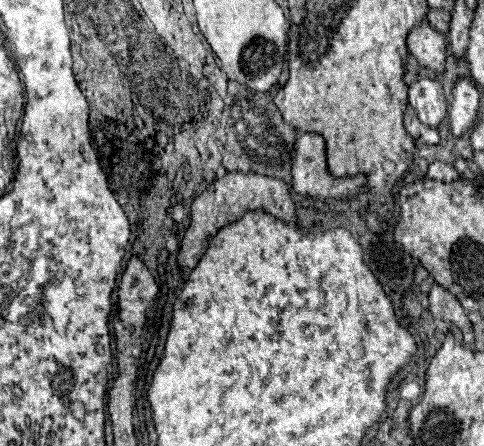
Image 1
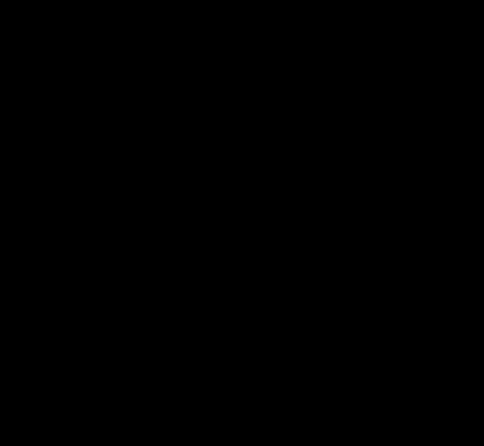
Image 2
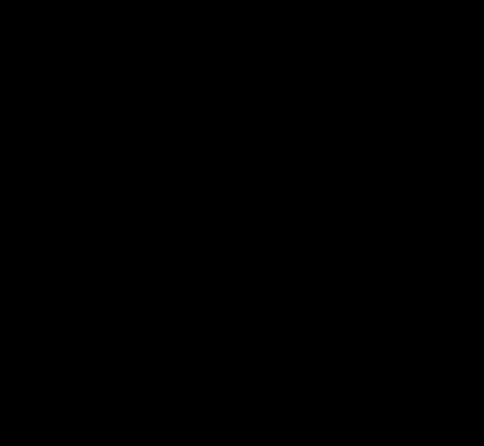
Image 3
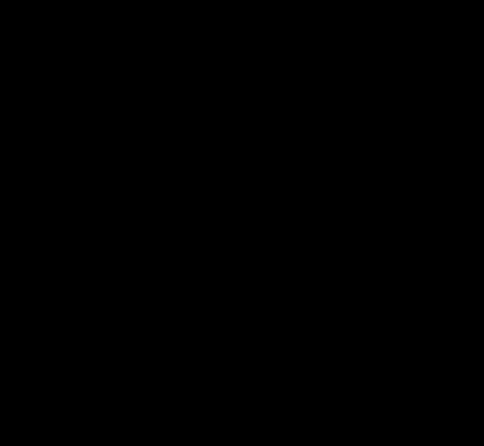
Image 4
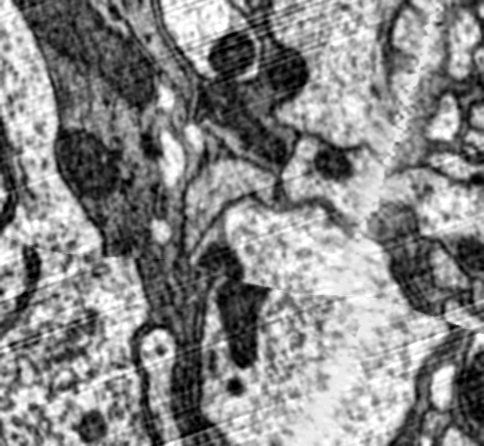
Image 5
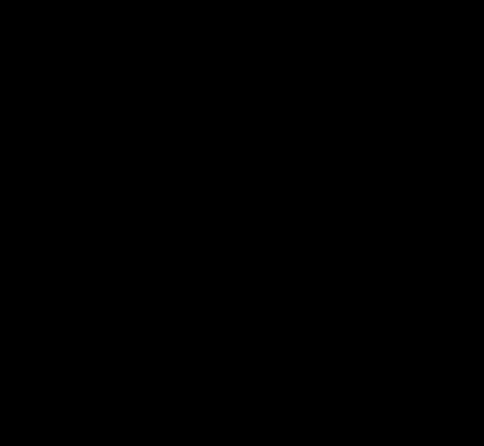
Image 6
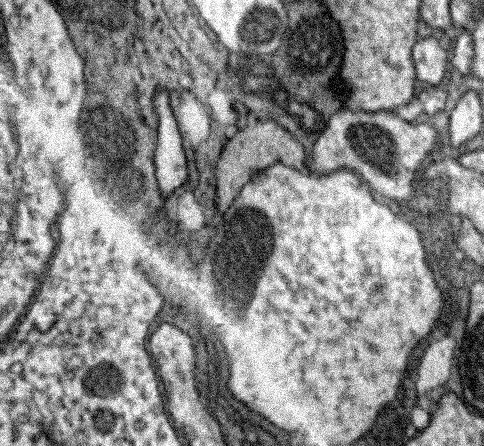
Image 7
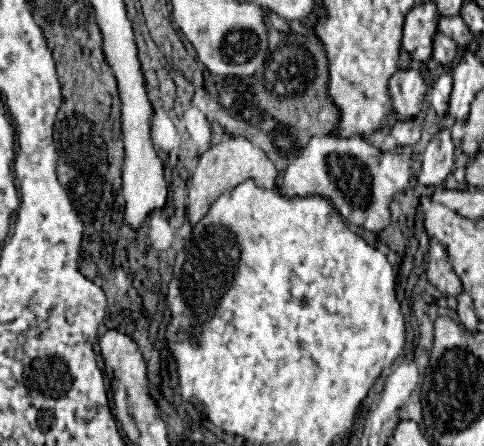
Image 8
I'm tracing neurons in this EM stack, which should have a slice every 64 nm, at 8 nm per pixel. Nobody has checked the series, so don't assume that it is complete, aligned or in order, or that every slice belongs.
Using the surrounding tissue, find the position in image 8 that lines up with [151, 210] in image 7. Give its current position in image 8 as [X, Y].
[120, 224]

